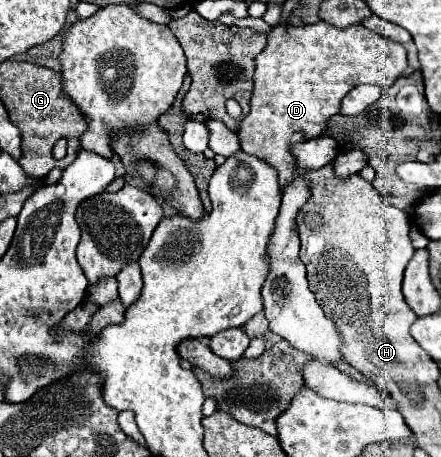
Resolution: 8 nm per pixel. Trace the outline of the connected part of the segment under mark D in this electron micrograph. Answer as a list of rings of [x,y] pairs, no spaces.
[[[327,22],[311,26],[279,24],[267,32],[267,46],[255,58],[255,88],[251,112],[241,120],[241,150],[277,170],[279,186],[285,190],[295,176],[291,144],[317,138],[327,122],[341,110],[341,100],[357,84],[379,84],[387,92],[407,66],[407,50],[373,34],[361,24],[335,28]]]

